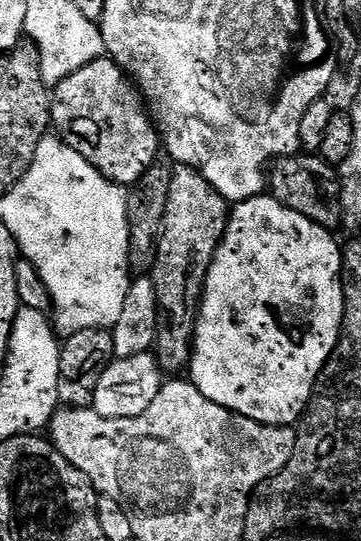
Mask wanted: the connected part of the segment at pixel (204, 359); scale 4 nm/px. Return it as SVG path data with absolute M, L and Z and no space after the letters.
M261 194L241 200L231 209L228 228L220 239L218 250L212 259L208 277L204 283L204 294L200 302L200 311L196 318L196 334L192 341L192 363L190 365L191 383L198 391L206 394L210 402L218 402L231 412L242 414L254 422L262 422L270 426L292 426L299 421L308 408L308 400L312 397L312 388L316 379L330 358L334 346L340 340L340 327L344 321L344 285L342 283L342 248L332 237L333 233L318 222L298 214L298 210L290 210L282 206L270 194Z

